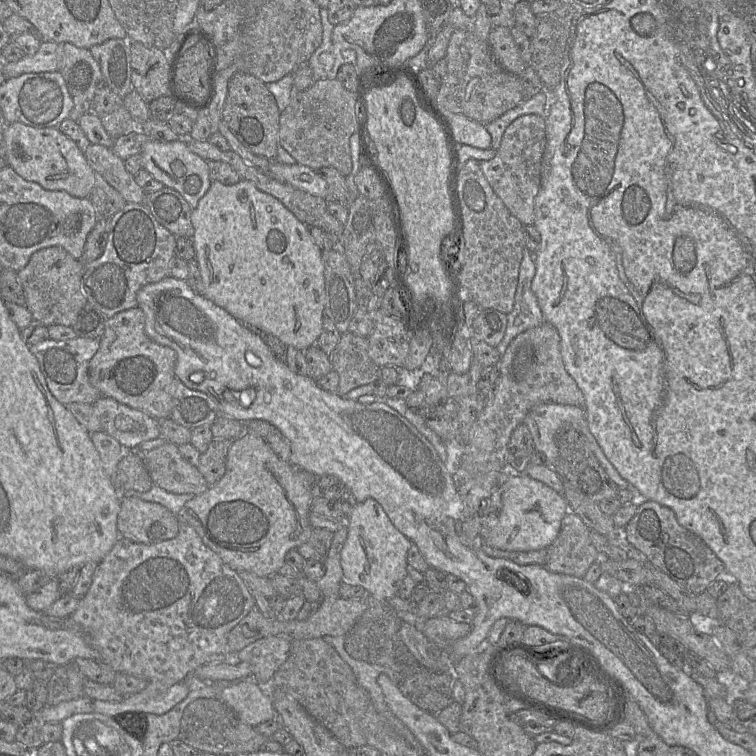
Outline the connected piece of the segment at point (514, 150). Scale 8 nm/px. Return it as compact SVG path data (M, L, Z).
M525 114L506 128L495 157L479 161L494 192L523 225L534 225L535 197L540 190L541 163L545 147L545 118L538 114Z

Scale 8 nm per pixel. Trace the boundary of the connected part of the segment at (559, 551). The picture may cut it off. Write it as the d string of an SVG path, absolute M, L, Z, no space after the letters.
M573 512L563 517L560 532L547 552L545 567L550 572L578 578L583 578L589 567L598 561L590 530Z

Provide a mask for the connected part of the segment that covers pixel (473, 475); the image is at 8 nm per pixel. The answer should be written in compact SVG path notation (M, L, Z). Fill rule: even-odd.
M549 323L526 330L515 337L500 358L496 386L483 411L469 431L469 442L463 444L460 466L452 475L464 508L456 532L460 541L474 547L474 539L483 527L483 501L494 487L501 486L507 468L507 448L513 431L524 422L528 412L542 403L572 405L584 409L584 395L565 369L560 337Z

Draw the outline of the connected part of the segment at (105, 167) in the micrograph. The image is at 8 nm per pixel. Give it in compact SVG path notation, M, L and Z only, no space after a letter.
M90 144L84 156L95 174L101 175L127 203L143 203L145 192L135 182L134 175L127 172L124 161L111 148Z

